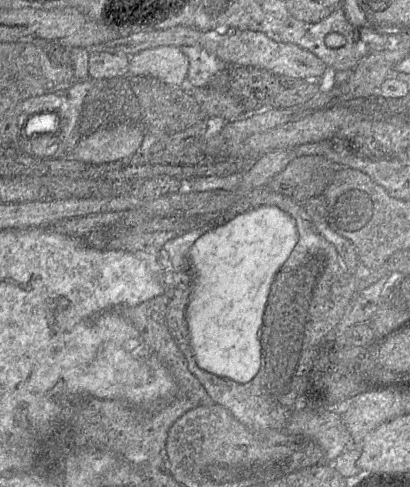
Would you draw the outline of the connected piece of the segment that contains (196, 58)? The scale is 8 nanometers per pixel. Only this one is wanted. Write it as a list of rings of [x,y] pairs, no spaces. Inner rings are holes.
[[[199,45],[179,48],[189,61],[187,87],[207,87],[211,78],[227,67],[226,63]]]

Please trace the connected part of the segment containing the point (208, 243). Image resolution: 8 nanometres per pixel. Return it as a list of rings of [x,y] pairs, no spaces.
[[[276,206],[238,215],[199,237],[189,251],[187,325],[197,365],[216,376],[247,383],[261,367],[261,326],[275,273],[298,241],[294,219]]]

